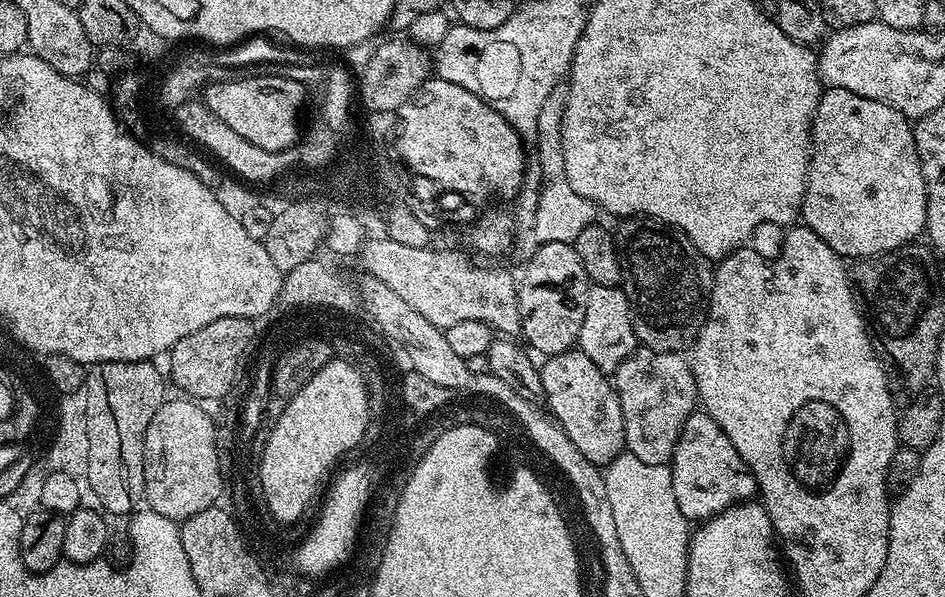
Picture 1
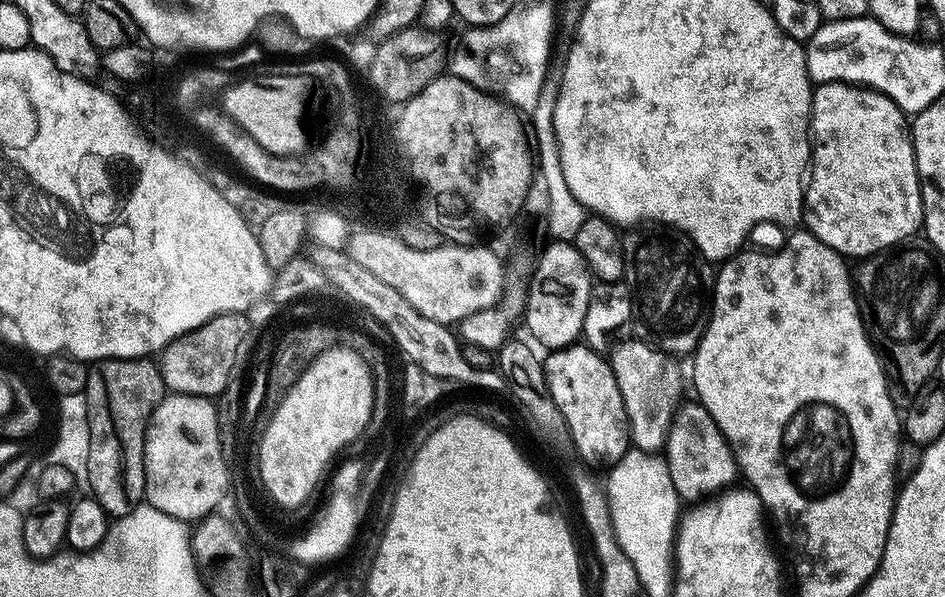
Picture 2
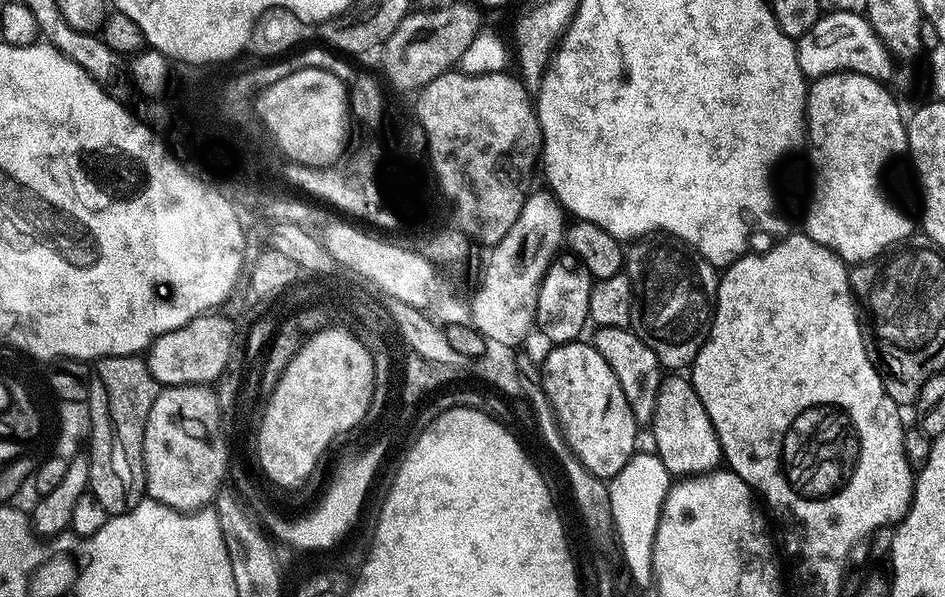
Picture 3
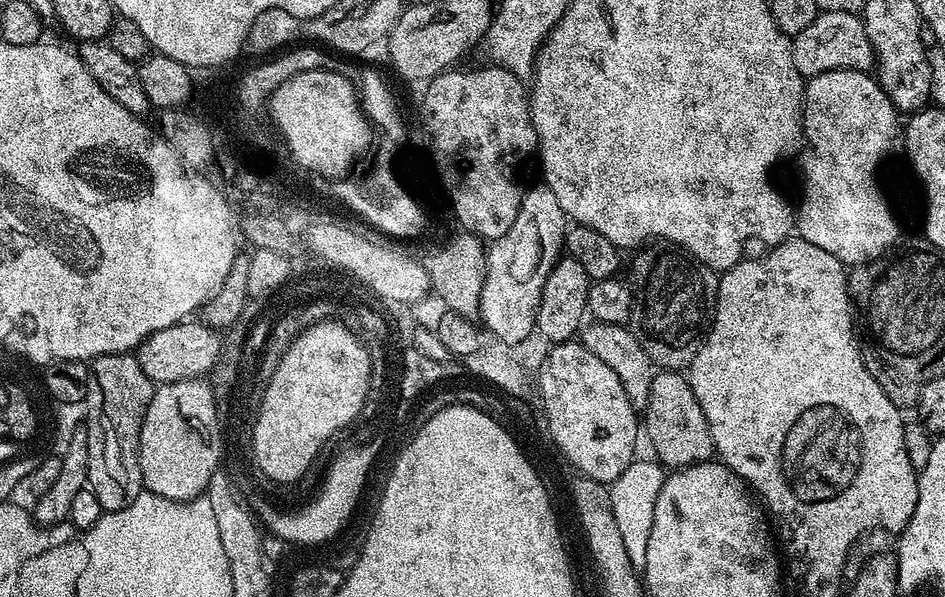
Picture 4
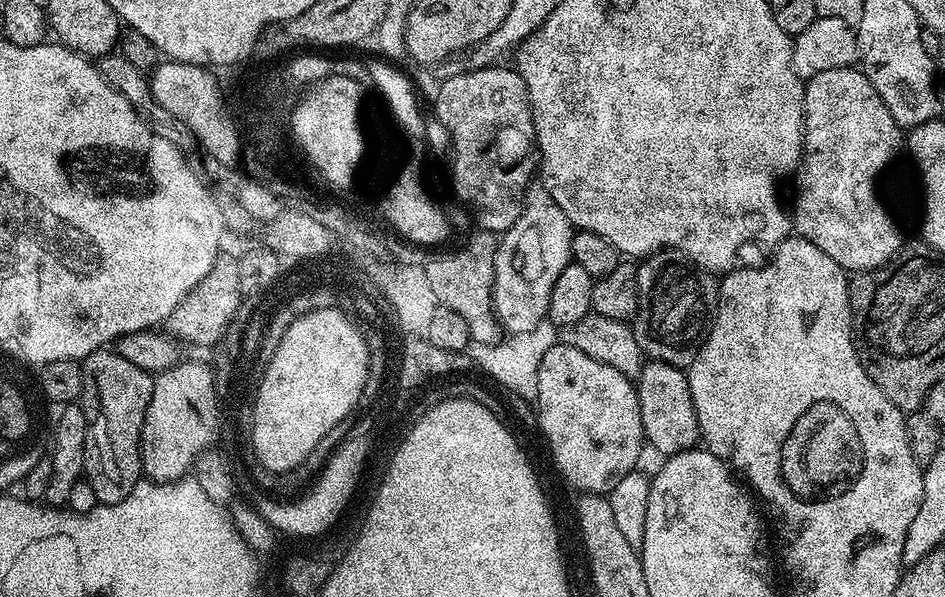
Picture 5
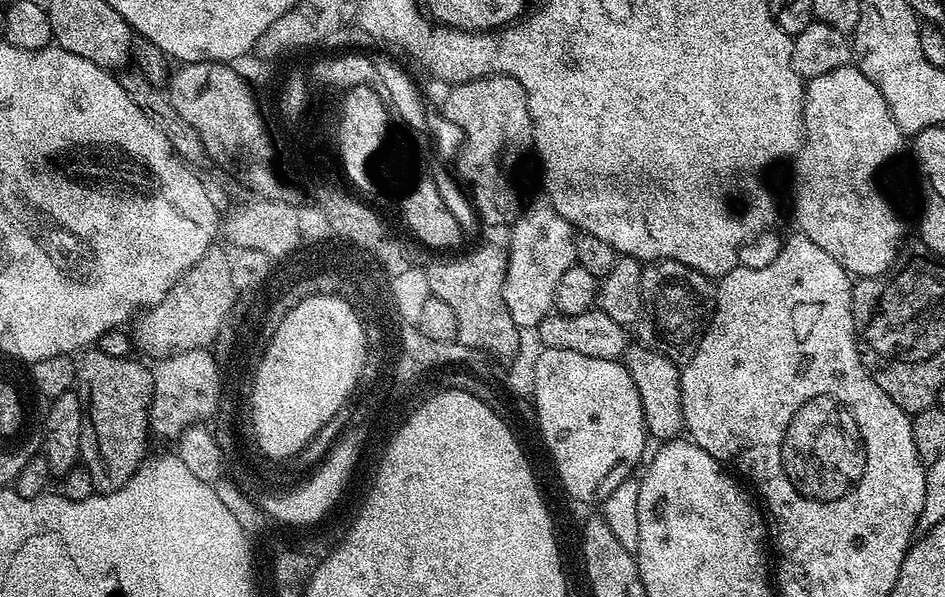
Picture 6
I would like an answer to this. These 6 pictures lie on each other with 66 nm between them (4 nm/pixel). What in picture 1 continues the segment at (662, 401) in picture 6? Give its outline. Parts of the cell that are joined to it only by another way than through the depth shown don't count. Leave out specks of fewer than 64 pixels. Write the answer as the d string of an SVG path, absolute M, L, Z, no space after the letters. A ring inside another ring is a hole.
M703 410L694 411L686 418L676 449L672 451L670 467L678 510L689 522L703 522L737 502L751 501L758 492L752 471L742 462L734 442Z

